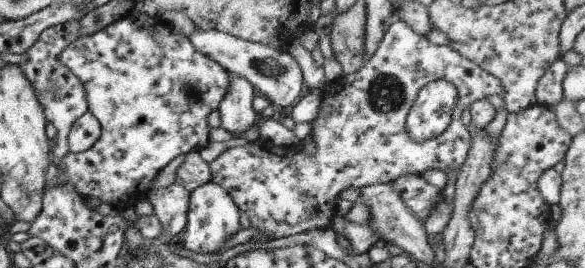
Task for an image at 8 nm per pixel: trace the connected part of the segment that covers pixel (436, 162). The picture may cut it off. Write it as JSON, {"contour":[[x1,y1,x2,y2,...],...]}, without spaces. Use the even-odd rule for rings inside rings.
{"contour":[[394,21,384,33,374,54,360,69,342,75,334,82,323,84,324,96,312,121,312,141,314,156,305,154,302,145,276,147,268,141,258,140,246,146,233,147,221,152,213,162,208,163,211,181,219,184,238,207,244,224,269,234,269,240,282,238,298,232,326,229,335,216,334,202,337,194,344,189,376,184,390,183,404,173,423,173,425,170,440,171,444,174,452,171,455,176,466,158,469,149,468,130,460,121,460,112,473,102,486,99,490,94,502,96,501,82,483,71,477,64,462,58,448,45,435,45,426,37,417,35,407,24],[442,79,450,82,457,90,457,101,452,109,451,123,445,131,433,139,419,143,406,134,405,118,412,106,417,92,427,83]]}

